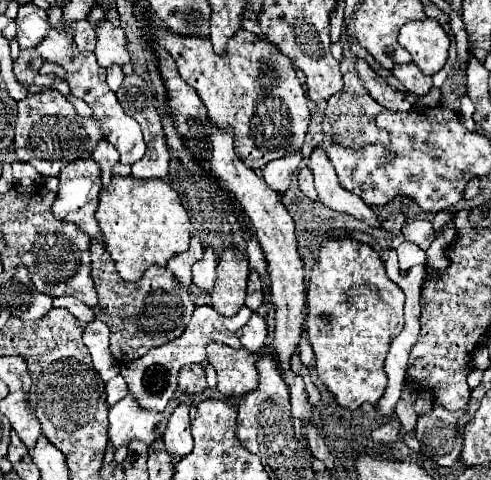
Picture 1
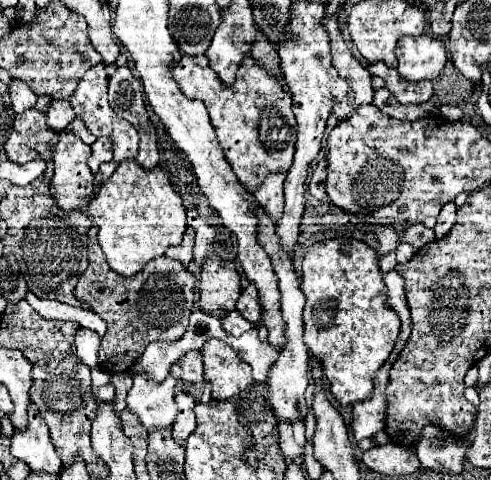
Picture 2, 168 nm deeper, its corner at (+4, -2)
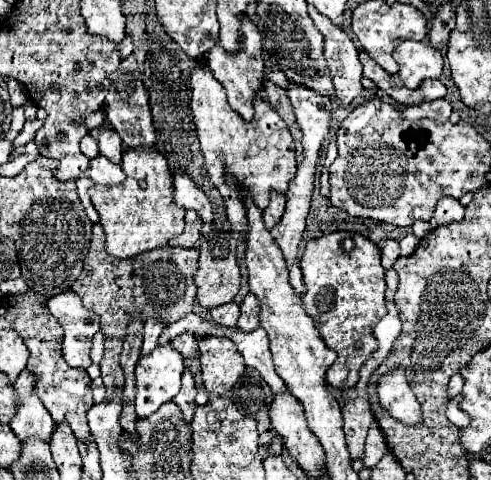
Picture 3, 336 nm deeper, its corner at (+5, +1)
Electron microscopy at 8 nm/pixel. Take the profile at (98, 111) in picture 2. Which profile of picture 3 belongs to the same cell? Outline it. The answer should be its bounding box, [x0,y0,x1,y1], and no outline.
[81,156,125,184]

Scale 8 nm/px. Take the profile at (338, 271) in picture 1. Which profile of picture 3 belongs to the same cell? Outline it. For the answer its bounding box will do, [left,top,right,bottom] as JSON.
[299,232,387,388]

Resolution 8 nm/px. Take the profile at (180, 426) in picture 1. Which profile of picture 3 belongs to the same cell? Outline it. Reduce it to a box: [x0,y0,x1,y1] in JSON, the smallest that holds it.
[173,368,197,422]

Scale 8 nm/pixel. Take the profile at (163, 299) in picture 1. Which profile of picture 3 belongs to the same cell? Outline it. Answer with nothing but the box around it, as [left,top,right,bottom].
[71,224,199,402]

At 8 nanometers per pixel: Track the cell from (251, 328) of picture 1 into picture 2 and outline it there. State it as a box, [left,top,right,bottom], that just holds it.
[222,311,254,337]

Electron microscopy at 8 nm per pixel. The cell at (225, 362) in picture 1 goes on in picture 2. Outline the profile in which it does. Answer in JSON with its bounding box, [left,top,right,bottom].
[202,339,252,399]

